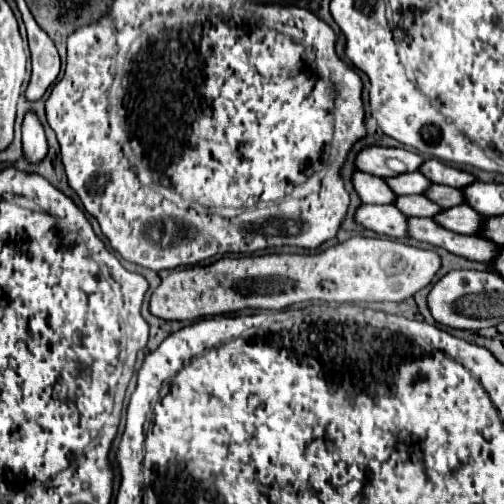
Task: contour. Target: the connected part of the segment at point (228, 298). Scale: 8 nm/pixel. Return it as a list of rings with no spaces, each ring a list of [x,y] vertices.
[[[354,236],[320,254],[266,254],[244,258],[222,258],[210,266],[192,266],[170,272],[150,296],[150,314],[162,320],[188,320],[230,314],[244,308],[254,310],[282,310],[292,304],[320,300],[320,302],[402,302],[426,288],[442,262],[434,250],[422,250],[388,238]]]

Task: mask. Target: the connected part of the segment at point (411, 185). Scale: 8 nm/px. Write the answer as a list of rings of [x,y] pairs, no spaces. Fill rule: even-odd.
[[[412,172],[412,174],[400,174],[396,178],[386,178],[388,186],[404,196],[404,194],[424,194],[424,190],[428,190],[428,186],[432,184],[428,178],[424,178],[420,172]]]

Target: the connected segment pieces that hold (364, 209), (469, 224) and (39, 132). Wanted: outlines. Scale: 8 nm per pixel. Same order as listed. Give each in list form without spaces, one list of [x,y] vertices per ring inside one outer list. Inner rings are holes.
[[[362,204],[356,212],[356,220],[378,234],[392,238],[410,238],[408,234],[408,216],[402,214],[394,204],[388,206],[368,206]]]
[[[460,204],[454,208],[448,208],[444,212],[440,212],[436,216],[436,222],[452,232],[458,234],[480,234],[480,226],[484,226],[484,218],[482,214],[476,214],[476,210],[472,210],[472,206]]]
[[[28,112],[24,116],[24,124],[22,124],[22,148],[24,148],[24,158],[30,164],[38,164],[40,160],[46,158],[46,152],[48,152],[42,124],[38,122],[36,114],[32,114],[32,112]]]

